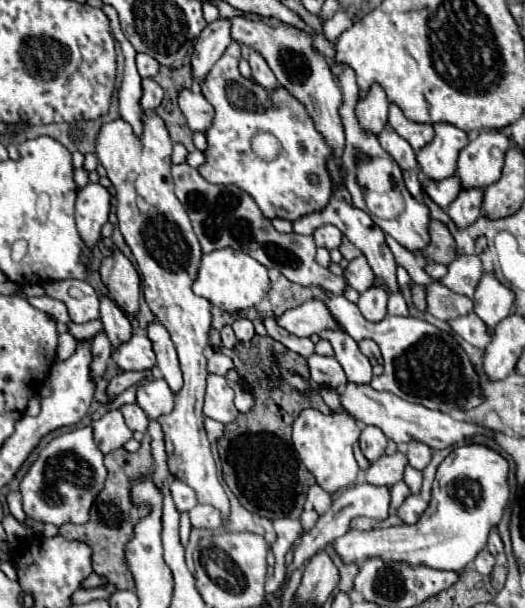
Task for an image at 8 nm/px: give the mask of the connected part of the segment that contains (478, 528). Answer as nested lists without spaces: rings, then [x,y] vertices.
[[[483,444],[459,446],[439,466],[429,508],[417,524],[377,528],[369,532],[349,530],[345,536],[335,538],[331,546],[345,564],[381,558],[383,562],[405,562],[409,566],[423,564],[435,570],[459,572],[485,548],[491,528],[495,528],[503,516],[509,500],[507,472],[507,460],[491,448]]]

